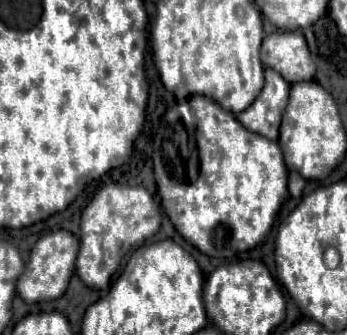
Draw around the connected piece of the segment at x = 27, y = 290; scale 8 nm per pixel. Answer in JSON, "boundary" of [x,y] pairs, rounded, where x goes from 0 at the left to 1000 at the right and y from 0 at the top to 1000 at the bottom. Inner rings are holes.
{"boundary":[[[159,690],[112,713],[89,749],[84,785],[49,839],[49,875],[78,904],[112,904],[112,899],[153,899],[176,887],[199,851],[199,833],[216,809],[216,773],[228,749],[228,713],[199,690]]]}

